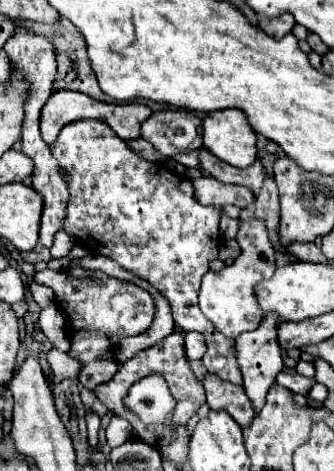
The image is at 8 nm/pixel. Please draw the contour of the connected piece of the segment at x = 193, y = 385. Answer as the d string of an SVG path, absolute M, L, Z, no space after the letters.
M175 329L171 337L159 341L155 347L143 349L143 351L139 351L135 357L123 361L123 365L121 365L121 369L115 373L115 377L113 377L109 383L103 383L101 387L97 387L97 389L95 389L95 395L97 395L97 399L99 399L103 405L107 405L109 411L113 411L117 417L127 419L127 421L133 425L133 433L135 433L137 439L141 439L141 441L147 443L147 445L159 447L159 437L157 437L157 433L151 431L143 421L139 421L139 415L135 415L135 411L131 411L131 409L123 403L123 399L125 399L129 387L131 387L133 383L137 383L139 379L143 379L143 377L147 377L147 375L153 375L153 373L155 373L155 375L163 375L163 379L167 381L167 385L169 385L169 389L171 389L171 395L173 395L175 401L177 401L175 411L171 413L171 415L173 415L173 421L171 421L171 423L167 421L165 427L179 427L179 425L185 425L185 423L195 415L195 411L205 403L205 391L203 391L199 379L195 379L195 375L193 375L193 371L191 371L191 367L189 367L189 363L187 363L187 359L185 359L183 337L181 337L181 331L179 331L179 329Z

